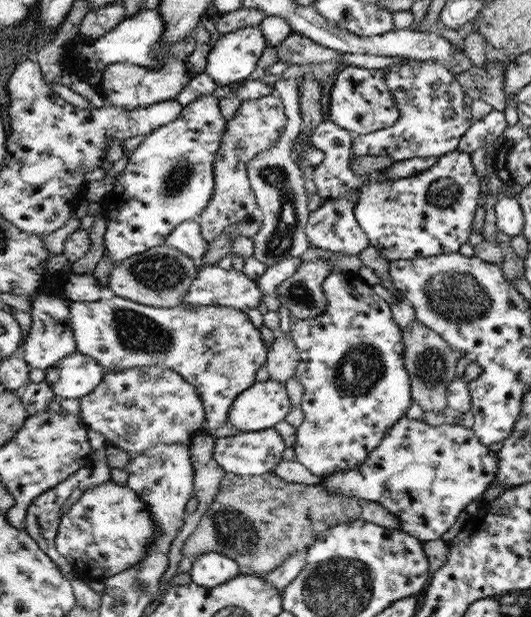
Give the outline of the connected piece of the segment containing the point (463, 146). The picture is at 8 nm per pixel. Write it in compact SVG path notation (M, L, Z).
M493 109L484 118L477 120L473 126L470 126L461 139L457 151L472 154L477 149L488 148L491 143L502 136L507 126L505 112Z

